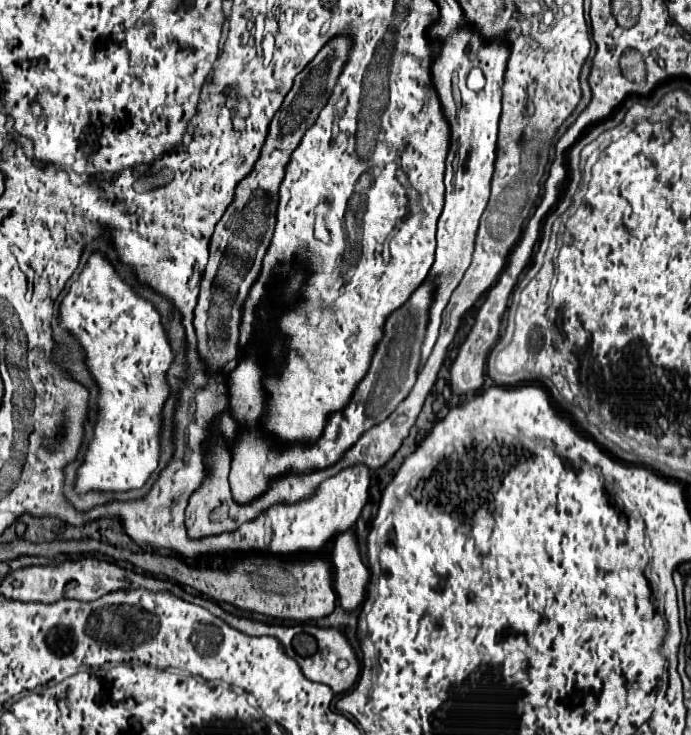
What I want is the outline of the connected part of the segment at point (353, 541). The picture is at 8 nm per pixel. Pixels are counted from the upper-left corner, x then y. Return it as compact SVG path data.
M355 527L347 529L347 533L341 533L335 539L333 567L339 601L345 601L345 611L355 611L365 597L365 589L371 577L369 569L361 561Z

